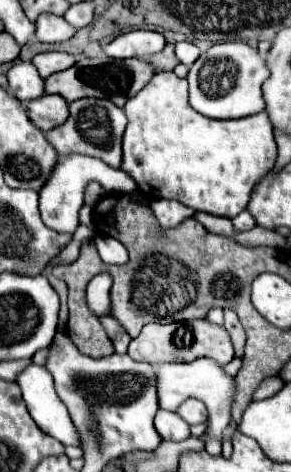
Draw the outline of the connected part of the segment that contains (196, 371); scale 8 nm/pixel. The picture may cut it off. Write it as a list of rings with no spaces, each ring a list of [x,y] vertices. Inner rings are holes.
[[[198,358],[188,364],[160,364],[156,366],[156,392],[160,408],[170,412],[174,412],[176,406],[186,398],[200,398],[208,408],[205,449],[212,456],[222,453],[222,433],[230,422],[230,404],[234,394],[234,378],[224,374],[222,366],[208,358]]]

